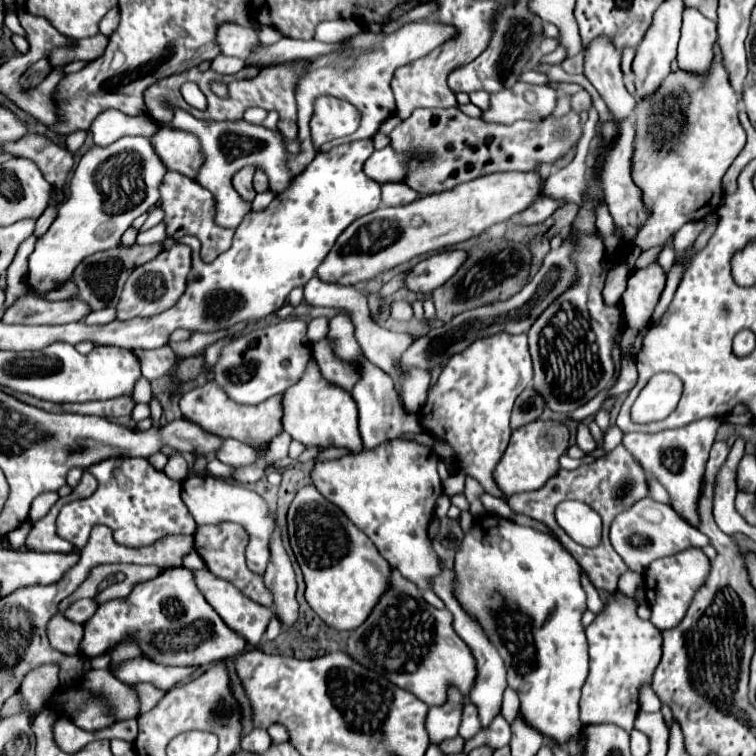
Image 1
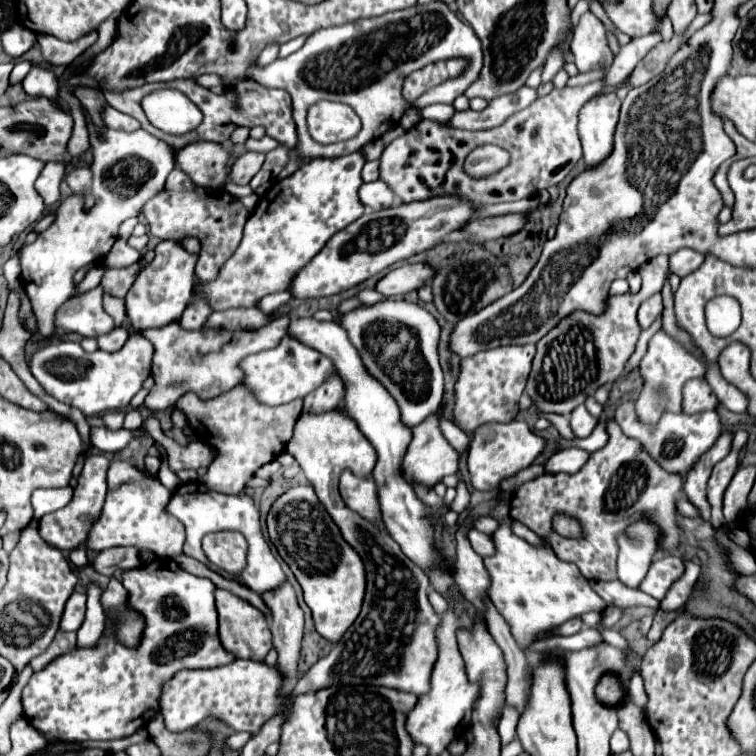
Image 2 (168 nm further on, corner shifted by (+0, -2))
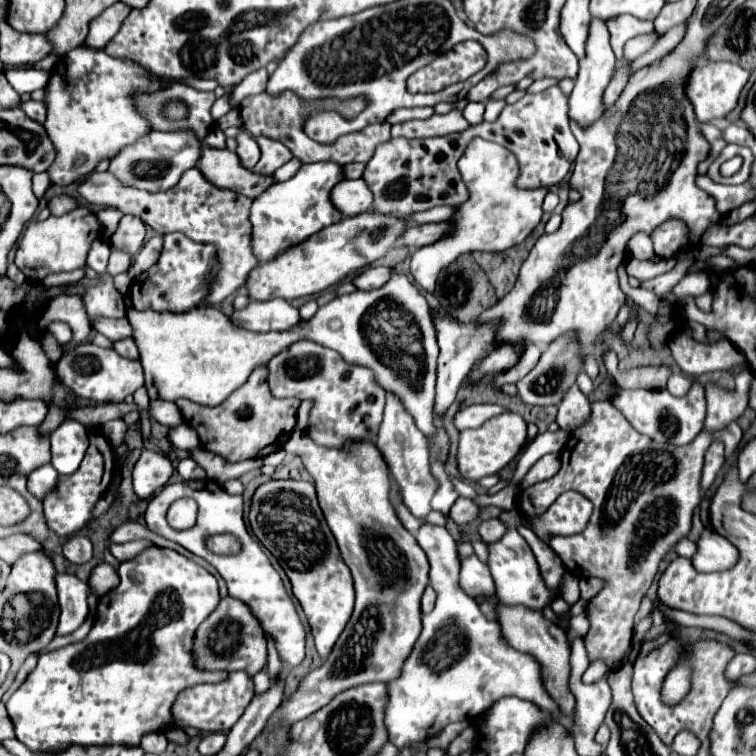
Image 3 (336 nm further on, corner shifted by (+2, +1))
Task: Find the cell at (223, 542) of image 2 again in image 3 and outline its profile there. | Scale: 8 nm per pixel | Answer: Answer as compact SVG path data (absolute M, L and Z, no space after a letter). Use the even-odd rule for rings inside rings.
M229 533L211 535L211 537L207 537L205 543L207 543L207 549L217 553L217 555L235 555L235 553L241 551L239 539L235 535L229 535Z

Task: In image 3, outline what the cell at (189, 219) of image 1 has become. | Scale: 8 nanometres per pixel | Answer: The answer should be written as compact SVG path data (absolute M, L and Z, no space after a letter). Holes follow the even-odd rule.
M197 167L187 169L175 187L171 187L167 191L157 191L157 193L127 189L119 181L115 181L115 177L111 177L111 173L93 171L81 183L77 183L77 193L85 203L93 205L95 209L115 207L123 213L143 219L145 225L149 225L151 229L155 229L161 235L179 231L193 241L215 245L219 271L217 271L215 279L211 281L209 293L203 299L203 303L219 305L225 297L239 291L247 283L249 273L257 267L257 261L255 261L255 257L251 257L251 247L249 247L251 199L245 195L239 195L235 191L219 189L219 187L211 185L209 181L205 181L205 177L201 177Z

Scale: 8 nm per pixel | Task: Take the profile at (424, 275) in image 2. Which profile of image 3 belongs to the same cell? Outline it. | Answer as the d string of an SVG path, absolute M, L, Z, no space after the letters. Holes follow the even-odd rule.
M371 267L357 275L353 283L357 285L357 289L379 289L391 279L391 271L391 267Z

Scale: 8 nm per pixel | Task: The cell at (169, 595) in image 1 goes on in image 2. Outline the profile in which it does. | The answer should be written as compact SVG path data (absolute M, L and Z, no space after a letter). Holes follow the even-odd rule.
M155 558L155 560L149 562L149 564L141 564L139 568L127 570L127 572L123 574L123 586L125 586L127 592L129 592L129 598L127 598L129 608L135 610L135 612L139 612L139 614L145 618L145 622L147 622L147 630L145 630L141 642L137 644L137 648L129 648L129 646L121 644L121 642L117 640L117 636L115 636L115 628L105 628L103 634L101 634L101 638L99 638L99 642L97 642L95 646L91 646L91 648L75 648L71 654L67 652L65 656L59 656L57 660L53 660L53 662L48 664L41 672L35 672L35 674L31 676L31 680L29 680L29 684L23 688L23 696L21 696L23 714L25 714L25 718L29 720L29 724L31 724L37 732L41 732L41 736L43 736L47 742L53 742L53 740L57 740L57 742L63 742L63 740L65 740L65 742L87 742L87 740L119 740L119 738L127 738L127 736L131 736L135 730L143 728L143 726L160 711L159 701L161 698L161 688L163 688L165 682L171 680L173 674L177 674L179 670L217 668L217 666L223 666L223 664L229 664L229 662L235 660L233 656L229 656L229 652L225 652L225 648L221 646L221 642L219 642L219 638L217 638L217 610L215 610L215 594L213 594L213 592L217 590L217 586L215 586L209 578L199 578L199 576L193 576L193 574L185 572L173 558Z

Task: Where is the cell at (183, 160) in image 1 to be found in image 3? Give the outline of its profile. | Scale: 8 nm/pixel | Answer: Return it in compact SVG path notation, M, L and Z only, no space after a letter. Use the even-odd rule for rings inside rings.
M207 145L201 147L197 169L209 183L231 189L235 193L243 193L249 199L257 199L271 183L275 183L273 177L257 175L249 169L243 169L237 153L229 149L213 149Z

